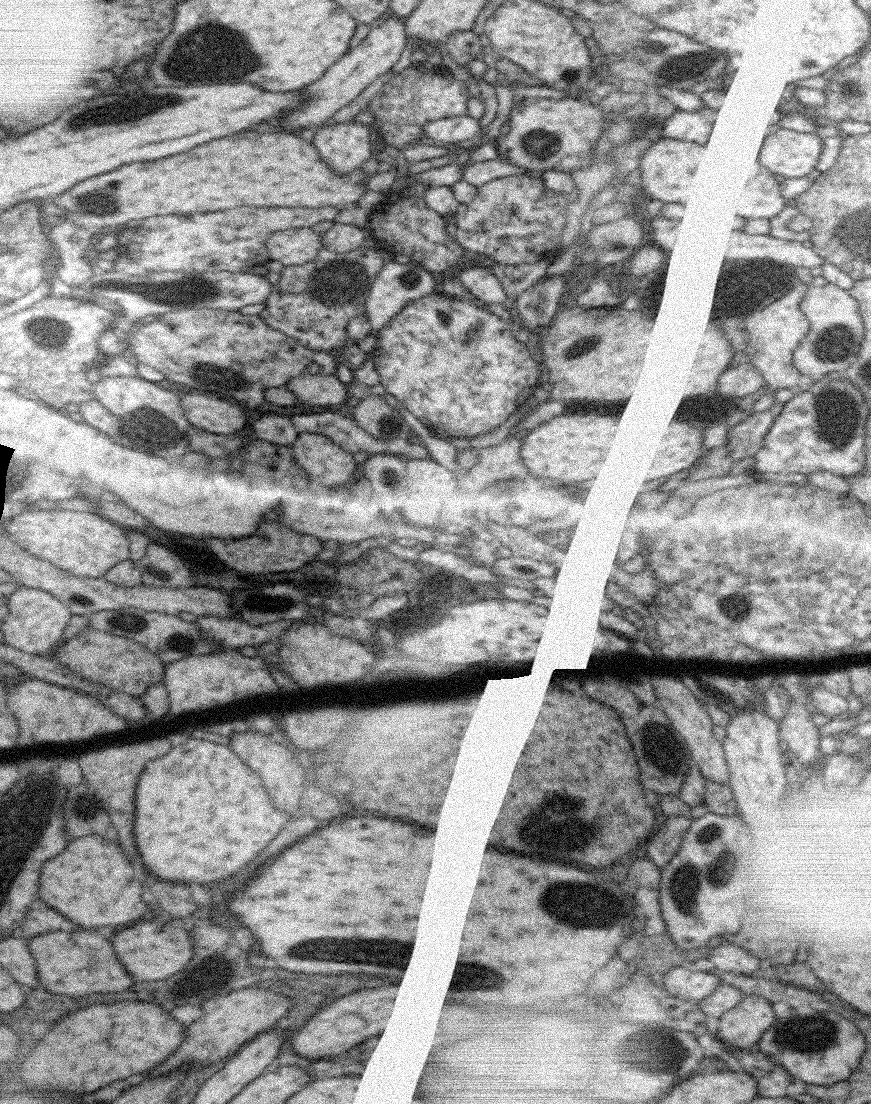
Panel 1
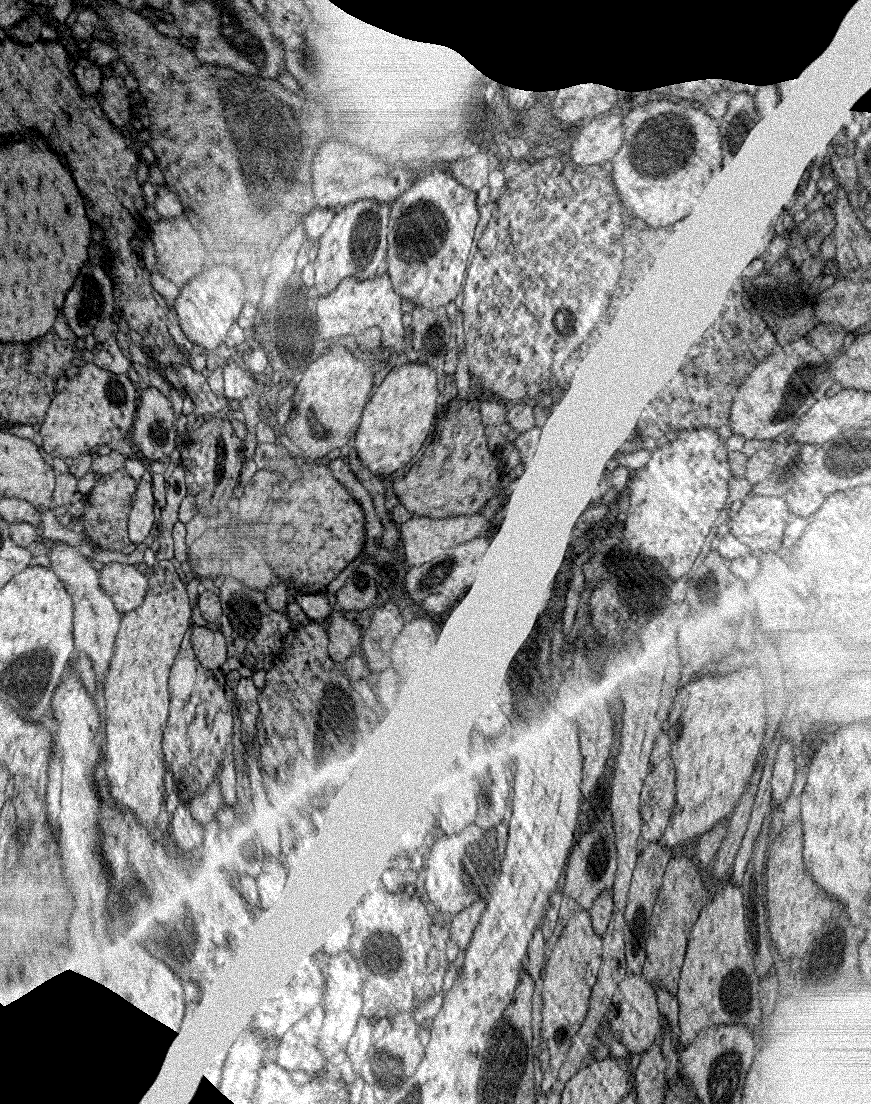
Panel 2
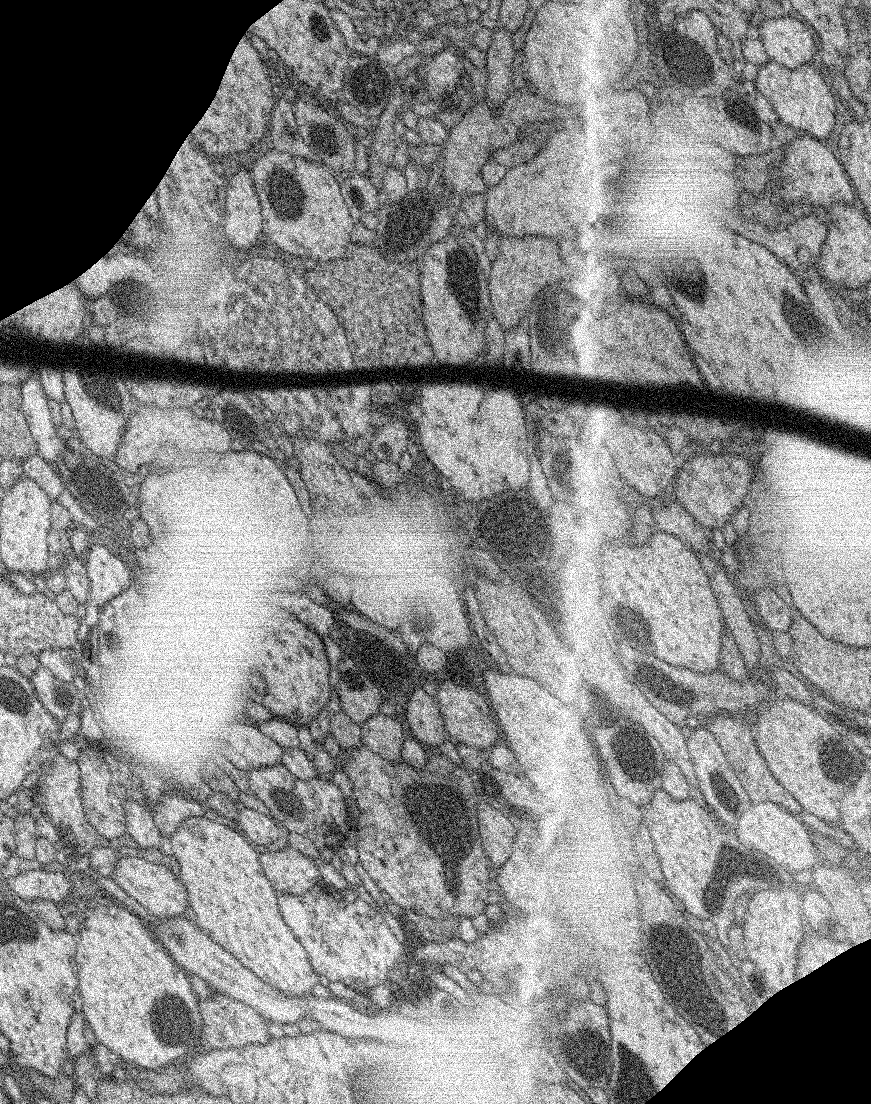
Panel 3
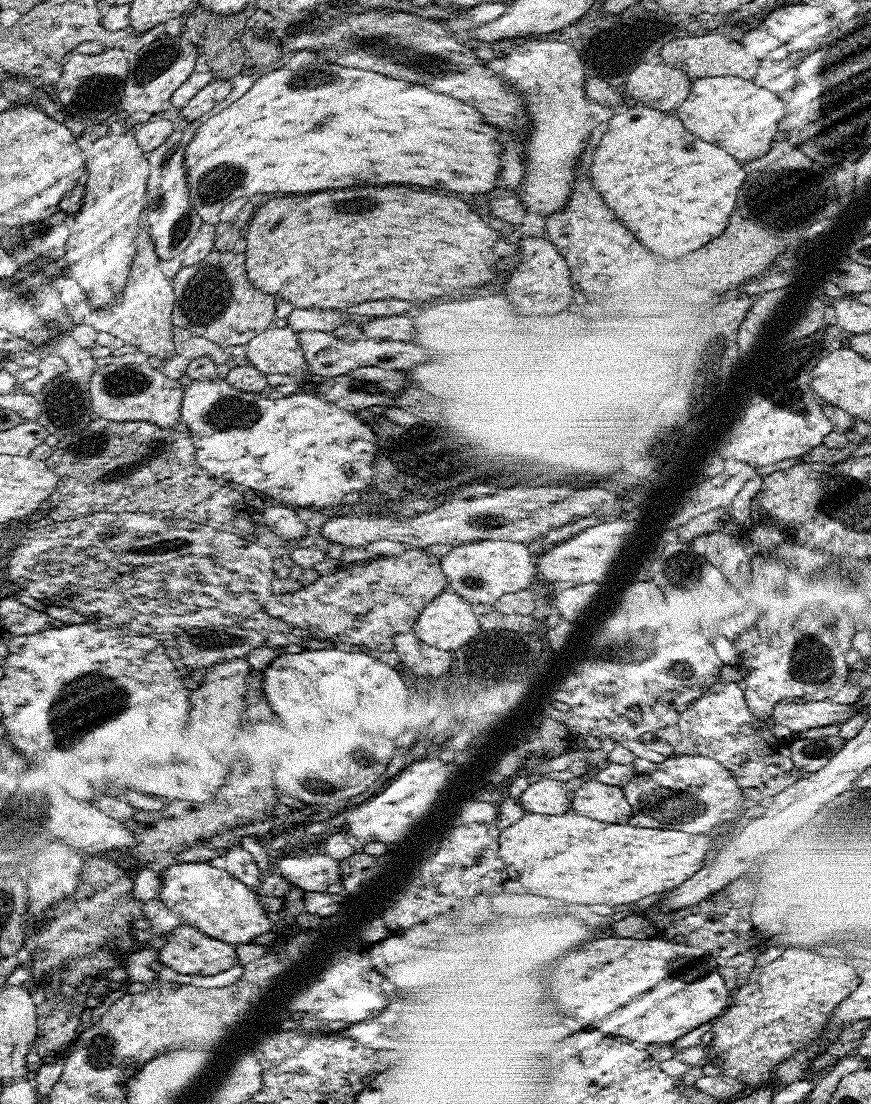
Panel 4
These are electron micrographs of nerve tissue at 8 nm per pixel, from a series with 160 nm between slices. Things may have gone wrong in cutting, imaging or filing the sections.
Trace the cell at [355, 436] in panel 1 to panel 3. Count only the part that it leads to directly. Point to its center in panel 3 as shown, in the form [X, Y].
[423, 713]

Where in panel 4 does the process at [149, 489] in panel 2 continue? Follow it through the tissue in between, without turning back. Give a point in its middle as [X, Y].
[522, 905]

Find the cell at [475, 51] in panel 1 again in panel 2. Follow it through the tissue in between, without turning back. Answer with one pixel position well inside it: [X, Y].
[66, 487]

